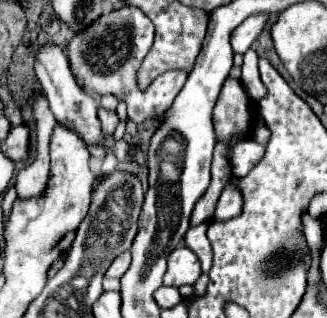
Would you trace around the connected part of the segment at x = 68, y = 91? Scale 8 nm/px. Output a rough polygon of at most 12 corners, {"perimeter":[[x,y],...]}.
{"perimeter":[[46,44],[36,76],[60,124],[124,162],[130,144],[104,134],[96,98],[66,52]]}

